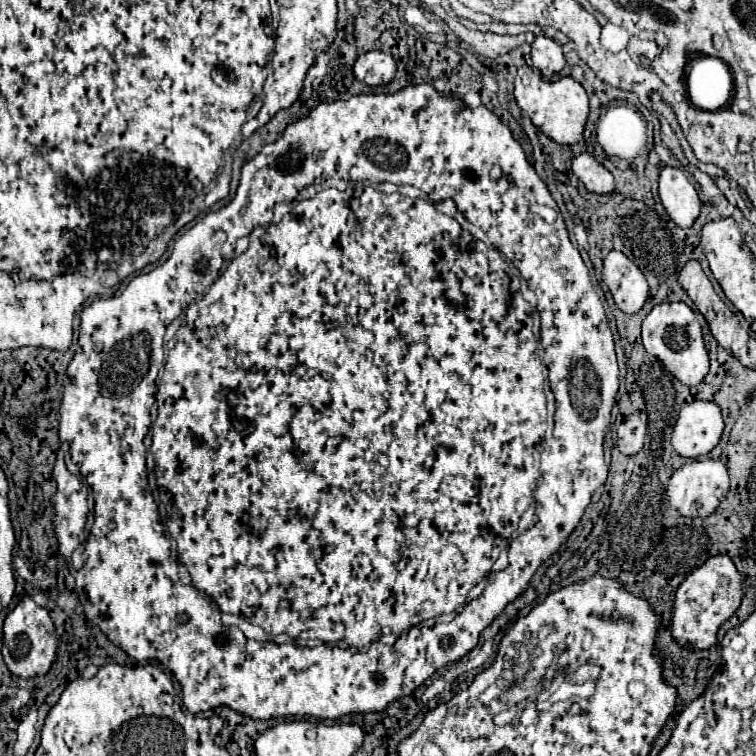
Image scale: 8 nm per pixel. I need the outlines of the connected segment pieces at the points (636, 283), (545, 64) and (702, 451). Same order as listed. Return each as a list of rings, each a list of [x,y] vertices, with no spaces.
[[[611,251],[605,257],[603,281],[623,313],[639,313],[649,299],[649,283],[645,275],[621,251]]]
[[[545,35],[535,37],[535,41],[531,43],[531,57],[533,57],[533,65],[545,77],[553,77],[565,67],[565,57],[563,57],[561,45]]]
[[[693,401],[681,407],[673,427],[671,445],[681,457],[707,455],[721,439],[723,417],[715,403]]]

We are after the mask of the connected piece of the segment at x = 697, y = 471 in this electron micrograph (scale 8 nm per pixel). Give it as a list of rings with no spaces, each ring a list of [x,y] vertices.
[[[701,459],[701,461],[685,463],[683,467],[679,467],[671,475],[669,487],[667,487],[669,503],[681,515],[687,515],[687,517],[713,513],[717,509],[717,505],[725,499],[727,493],[729,493],[729,473],[727,473],[727,467],[721,461],[713,461],[713,459]]]

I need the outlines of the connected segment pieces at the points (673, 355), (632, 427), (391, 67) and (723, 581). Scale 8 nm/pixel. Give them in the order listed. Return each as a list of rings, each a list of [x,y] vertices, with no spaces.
[[[661,303],[643,321],[643,345],[649,355],[657,357],[665,369],[685,385],[699,385],[709,373],[709,355],[695,313],[685,303]]]
[[[637,415],[625,417],[625,421],[617,427],[617,447],[623,455],[635,455],[643,447],[645,439],[645,423]]]
[[[367,51],[367,53],[359,55],[353,65],[355,79],[369,87],[385,85],[385,83],[393,81],[395,71],[397,71],[395,59],[383,51]]]
[[[715,555],[695,569],[677,589],[671,635],[683,647],[709,649],[717,643],[719,627],[739,609],[741,605],[741,575],[727,555]]]

